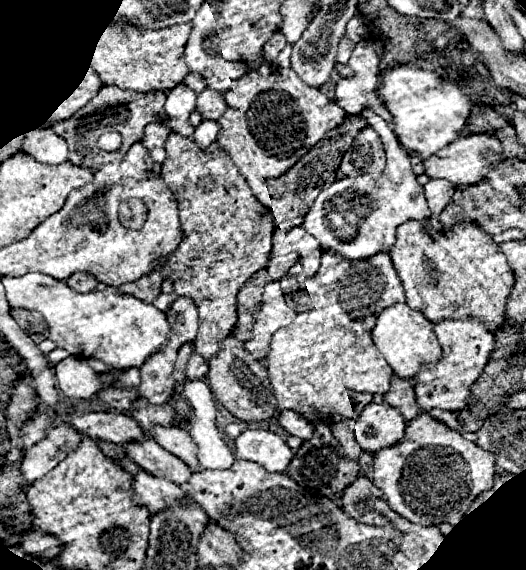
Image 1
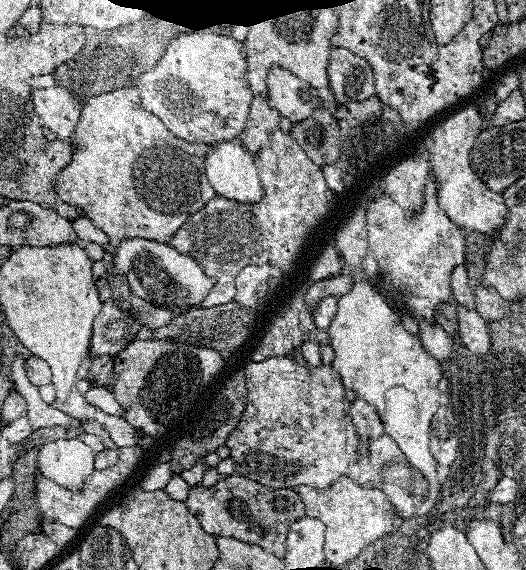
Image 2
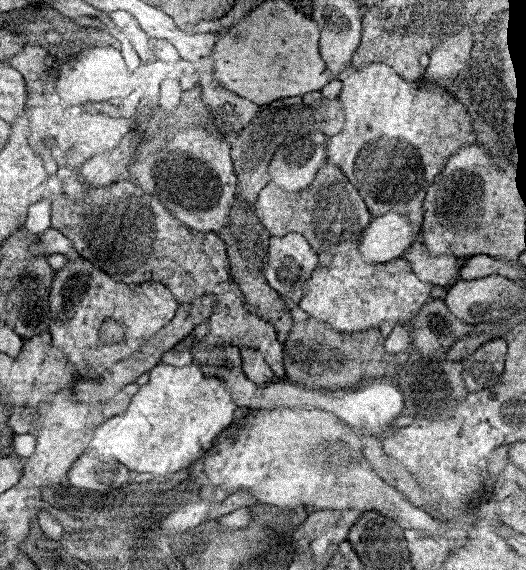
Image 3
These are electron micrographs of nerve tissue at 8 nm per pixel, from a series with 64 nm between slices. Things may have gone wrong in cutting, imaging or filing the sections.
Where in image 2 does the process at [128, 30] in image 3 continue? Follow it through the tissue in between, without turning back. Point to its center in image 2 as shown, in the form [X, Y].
[42, 415]

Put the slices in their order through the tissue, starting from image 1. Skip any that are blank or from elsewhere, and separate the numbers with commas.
1, 2, 3

